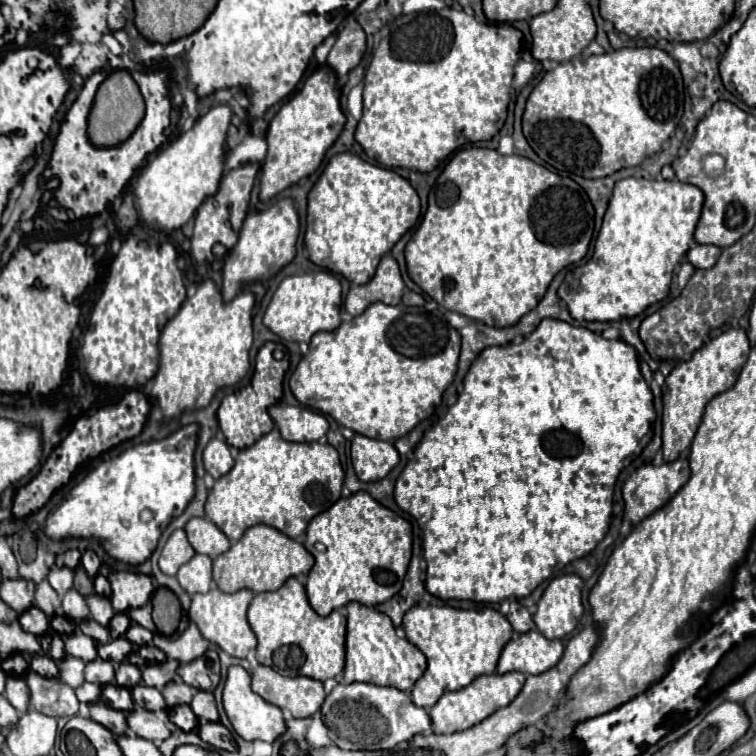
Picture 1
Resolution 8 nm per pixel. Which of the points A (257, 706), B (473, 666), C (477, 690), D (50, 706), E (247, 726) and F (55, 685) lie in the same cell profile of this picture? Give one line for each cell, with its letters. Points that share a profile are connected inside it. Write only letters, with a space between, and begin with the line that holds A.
A E
B
C
D F

